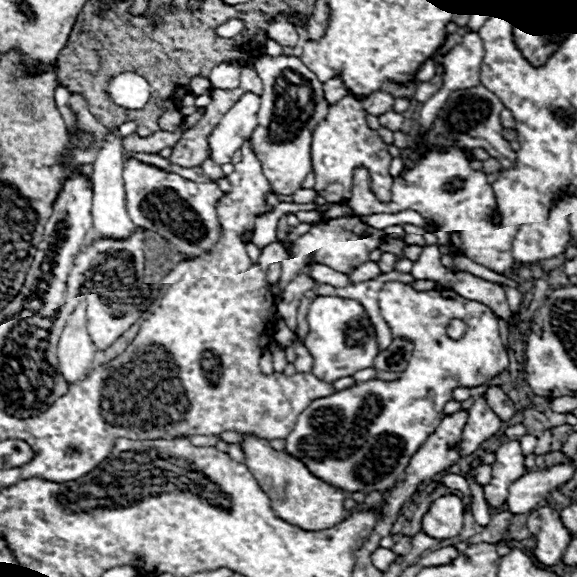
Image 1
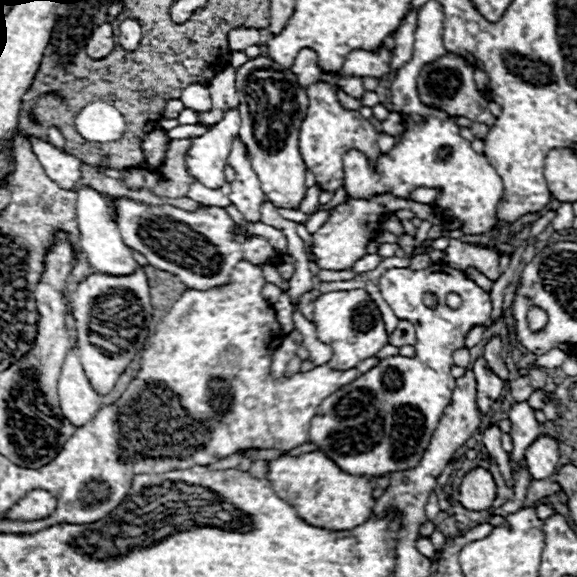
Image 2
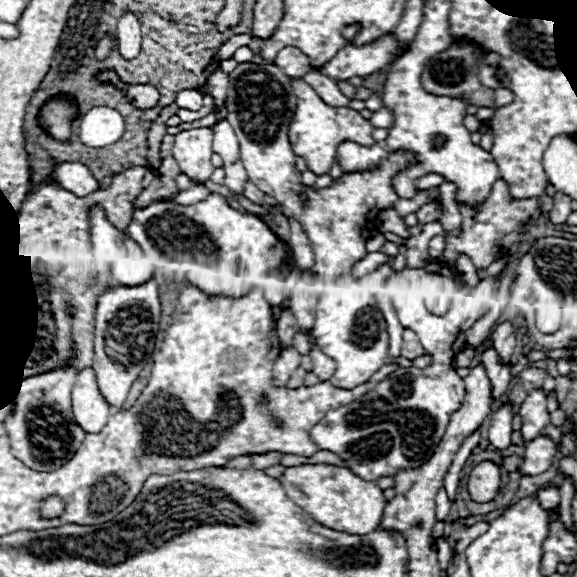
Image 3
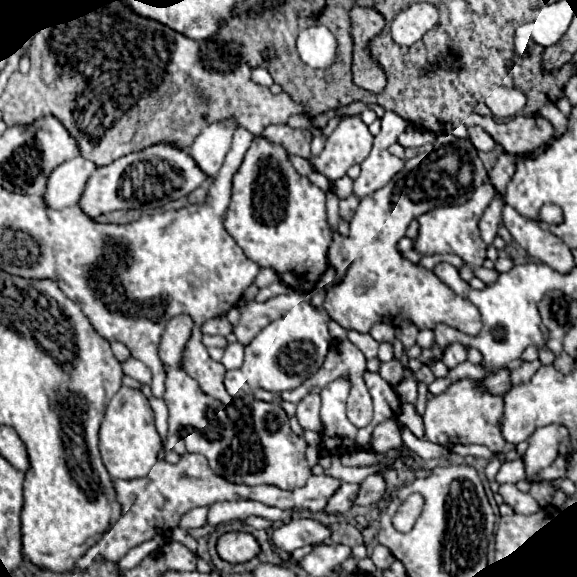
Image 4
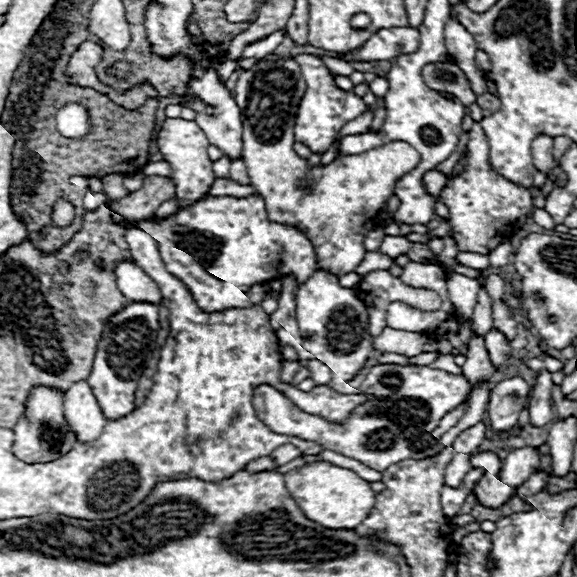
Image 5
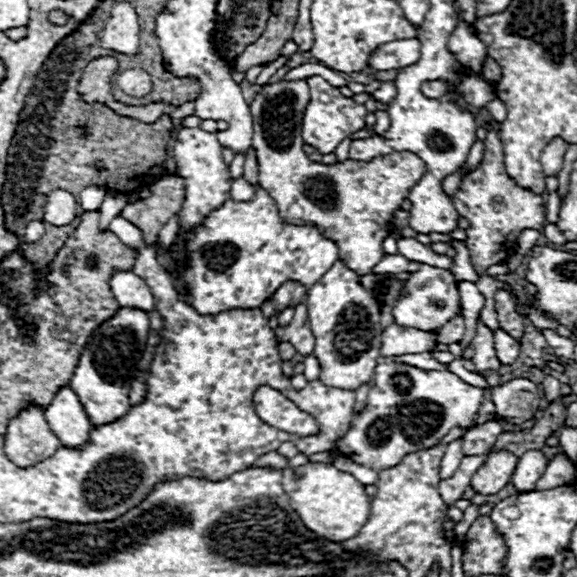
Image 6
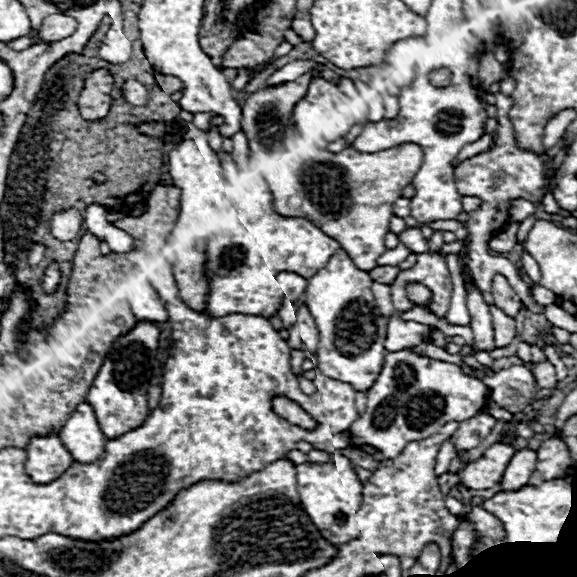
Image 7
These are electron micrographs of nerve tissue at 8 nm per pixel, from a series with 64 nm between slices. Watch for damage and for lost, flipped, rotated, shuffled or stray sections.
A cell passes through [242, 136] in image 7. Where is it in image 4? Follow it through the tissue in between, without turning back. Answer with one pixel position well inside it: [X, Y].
[347, 207]

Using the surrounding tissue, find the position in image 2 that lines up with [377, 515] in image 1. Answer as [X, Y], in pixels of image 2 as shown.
[409, 501]

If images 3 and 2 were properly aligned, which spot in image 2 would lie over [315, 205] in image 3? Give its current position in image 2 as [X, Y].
[324, 215]

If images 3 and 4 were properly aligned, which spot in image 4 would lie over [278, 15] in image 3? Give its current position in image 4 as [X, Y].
[530, 144]

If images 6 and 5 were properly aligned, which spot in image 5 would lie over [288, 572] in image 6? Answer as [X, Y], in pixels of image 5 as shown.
[290, 569]

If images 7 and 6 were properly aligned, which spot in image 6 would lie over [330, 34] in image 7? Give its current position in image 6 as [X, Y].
[330, 37]

